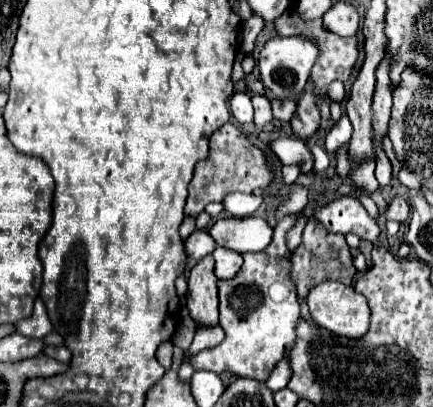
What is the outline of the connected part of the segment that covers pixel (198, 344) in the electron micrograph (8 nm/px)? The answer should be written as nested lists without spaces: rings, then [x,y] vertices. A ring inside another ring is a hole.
[[[197,325],[197,331],[195,331],[195,339],[189,347],[189,353],[199,353],[207,347],[215,347],[223,341],[225,333],[221,329],[221,325]]]

